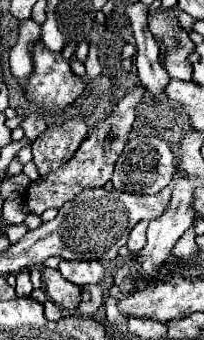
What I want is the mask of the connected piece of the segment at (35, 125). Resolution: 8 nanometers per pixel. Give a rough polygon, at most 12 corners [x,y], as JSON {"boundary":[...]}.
{"boundary":[[27,115],[21,123],[25,137],[35,141],[45,131],[39,115]]}

